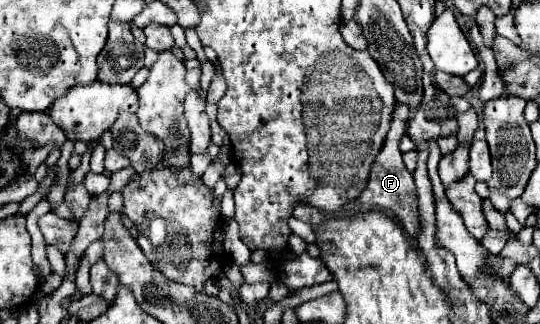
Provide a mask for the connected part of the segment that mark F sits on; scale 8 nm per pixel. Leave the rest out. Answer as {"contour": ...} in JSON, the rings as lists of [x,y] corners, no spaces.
{"contour":[[[398,103],[396,109],[394,109],[392,127],[390,127],[390,131],[388,131],[384,149],[378,153],[378,157],[376,157],[376,161],[374,161],[374,165],[372,165],[372,171],[370,171],[370,177],[368,177],[368,185],[366,185],[366,189],[362,191],[360,201],[366,203],[366,205],[376,205],[376,207],[380,207],[380,209],[390,209],[390,211],[400,219],[400,223],[404,225],[404,229],[406,229],[410,235],[416,235],[416,233],[418,233],[416,189],[414,189],[412,173],[406,169],[406,165],[404,165],[404,161],[402,161],[402,153],[400,153],[400,149],[398,149],[400,139],[402,139],[402,135],[406,133],[406,127],[408,127],[408,119],[410,119],[410,109],[408,109],[408,105]]]}

